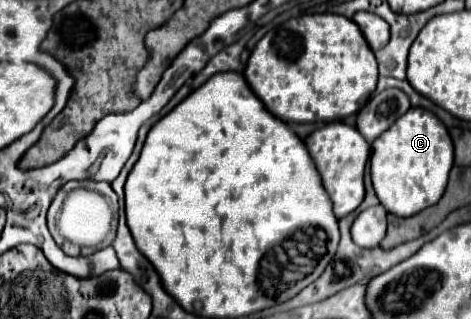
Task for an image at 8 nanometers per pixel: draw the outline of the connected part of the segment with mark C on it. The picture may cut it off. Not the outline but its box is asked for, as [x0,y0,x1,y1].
[370,109,454,217]

